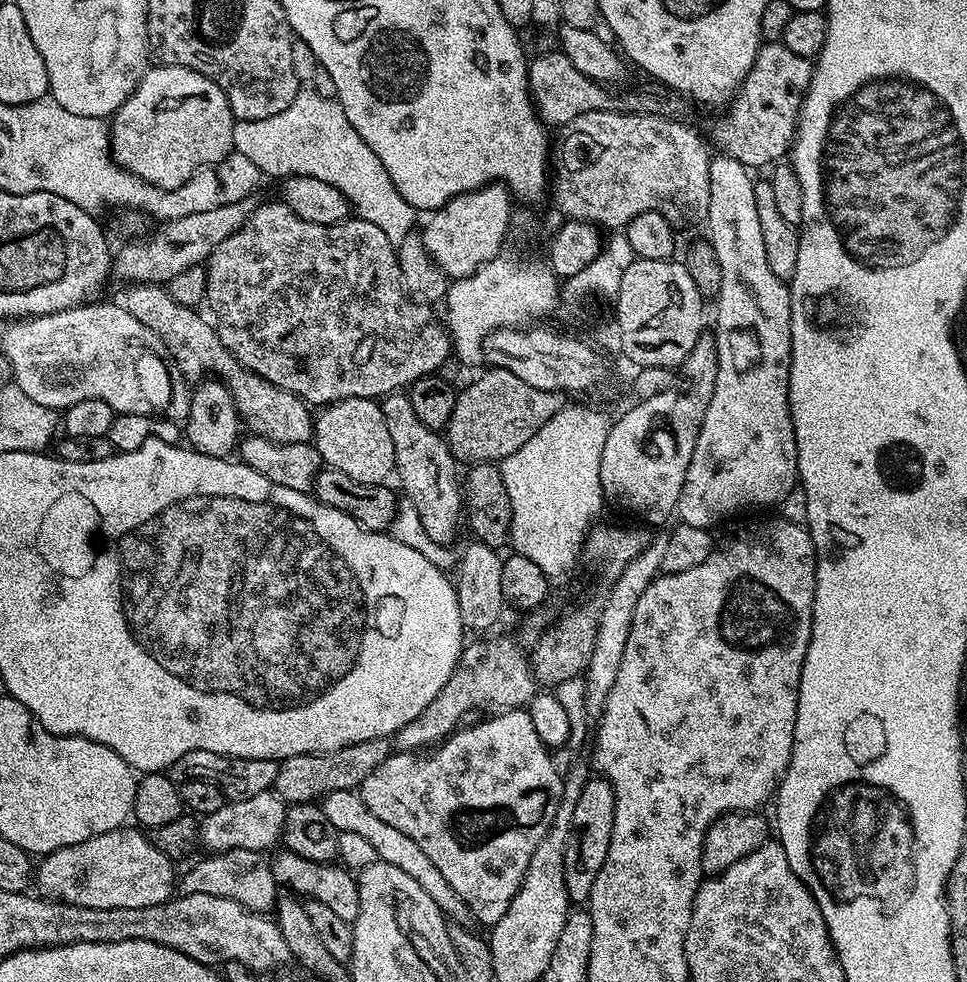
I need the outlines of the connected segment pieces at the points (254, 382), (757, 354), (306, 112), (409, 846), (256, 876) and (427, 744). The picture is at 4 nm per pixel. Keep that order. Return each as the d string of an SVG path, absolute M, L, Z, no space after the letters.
M133 284L127 291L122 306L134 314L142 326L158 334L174 362L178 362L178 370L182 370L185 380L199 382L209 376L221 380L232 391L243 427L251 435L270 438L279 444L306 444L313 439L313 409L300 396L274 386L274 382L266 382L266 378L242 366L242 362L238 362L238 358L234 358L234 354L230 354L228 347L220 341L219 331L211 323L208 325L197 309L174 302L167 287L159 284Z
M717 155L710 162L710 210L706 227L712 231L710 242L714 246L714 254L718 254L718 266L722 266L722 290L715 297L716 304L716 349L718 350L718 386L714 386L714 398L710 398L710 407L706 409L706 418L702 418L702 430L698 430L698 442L694 446L694 458L690 458L690 470L686 470L686 482L682 486L680 501L676 503L679 523L711 529L712 524L720 520L720 516L732 516L743 508L768 508L771 504L780 506L792 490L798 487L800 471L798 470L798 446L794 438L794 422L788 405L788 383L790 382L790 366L792 365L792 335L790 334L790 314L792 313L792 293L789 285L770 270L770 262L766 262L766 246L762 243L762 226L758 222L758 205L754 203L754 176L730 156Z
M302 90L282 110L282 114L274 114L274 118L258 118L257 120L236 120L232 125L232 146L235 152L242 154L242 158L250 158L254 166L265 177L280 176L287 178L290 176L309 176L310 178L319 178L326 182L326 186L334 186L334 190L341 192L348 199L351 211L357 217L366 222L374 222L390 242L399 245L404 238L412 231L412 224L418 216L416 209L402 194L398 192L398 186L390 180L390 174L386 174L386 166L378 162L378 154L362 142L358 130L350 126L350 118L342 110L340 101L337 99L322 98L317 92L311 90Z
M334 790L334 794L323 797L322 807L330 823L339 833L349 832L350 834L359 834L365 842L370 842L374 846L374 854L377 858L390 862L390 866L398 866L409 878L414 878L434 902L438 902L441 912L445 917L451 918L455 923L467 925L470 920L470 913L466 902L456 893L454 886L442 878L442 870L422 854L418 842L414 838L409 838L407 834L402 834L402 830L397 830L395 826L389 826L387 822L382 822L382 818L370 814L366 802L362 802L359 791L356 790Z
M226 850L205 855L205 860L200 860L188 873L183 873L182 888L185 893L197 892L198 894L214 894L218 898L230 898L230 902L238 902L238 906L246 906L246 910L268 914L276 907L278 899L278 885L269 857L264 852L254 850Z
M492 636L489 640L476 640L465 643L464 651L460 653L458 662L442 690L434 697L434 702L414 718L414 722L406 722L397 730L394 737L394 748L397 752L418 752L431 749L442 740L447 740L453 732L461 727L463 718L467 712L472 712L475 708L484 708L487 704L493 704L496 710L511 710L514 708L524 708L538 691L535 676L532 675L530 656L524 652L508 636Z

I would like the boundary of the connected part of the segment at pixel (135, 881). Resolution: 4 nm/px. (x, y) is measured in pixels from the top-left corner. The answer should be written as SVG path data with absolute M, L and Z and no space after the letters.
M125 826L115 828L106 834L98 834L86 842L78 842L74 846L59 848L47 853L44 860L35 865L34 884L39 895L58 900L61 904L74 906L90 906L91 908L113 908L114 906L158 906L162 902L173 899L172 887L177 887L178 872L174 869L174 861L158 850L151 839L139 827Z

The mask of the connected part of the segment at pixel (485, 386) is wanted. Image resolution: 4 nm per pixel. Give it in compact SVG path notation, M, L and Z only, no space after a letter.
M488 366L485 369L473 384L457 391L454 414L446 429L450 450L464 466L492 464L514 454L514 450L522 450L554 414L566 407L565 393L530 386L530 382L522 382L518 374L510 374L508 368Z

